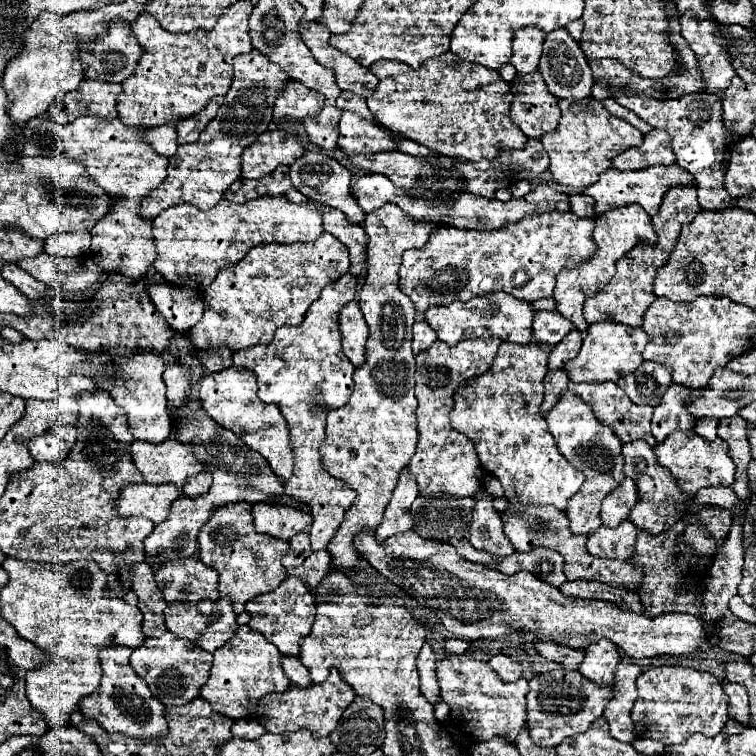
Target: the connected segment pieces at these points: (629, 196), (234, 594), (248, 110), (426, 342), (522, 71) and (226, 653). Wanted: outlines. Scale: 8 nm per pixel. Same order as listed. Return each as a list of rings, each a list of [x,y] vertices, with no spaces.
[[[655,165],[655,167],[647,167],[643,171],[617,171],[617,169],[609,169],[605,171],[599,181],[591,187],[585,189],[585,195],[595,199],[595,213],[603,215],[607,211],[613,211],[617,207],[625,207],[625,205],[641,205],[651,217],[657,215],[659,205],[663,201],[663,195],[671,189],[671,187],[679,187],[679,185],[695,185],[695,177],[687,171],[683,171],[681,167],[665,167],[665,165]]]
[[[239,501],[217,507],[209,523],[201,527],[197,543],[199,543],[199,559],[207,567],[219,571],[219,595],[229,597],[237,615],[243,613],[245,603],[249,603],[257,595],[273,591],[285,579],[281,559],[289,551],[289,545],[287,541],[257,533],[253,529],[249,503]]]
[[[259,51],[237,55],[233,59],[233,85],[223,97],[215,119],[207,125],[203,135],[195,143],[179,145],[177,153],[169,157],[169,169],[165,181],[141,201],[141,219],[155,219],[163,209],[189,203],[201,211],[209,211],[221,199],[227,187],[241,177],[241,153],[245,147],[255,143],[259,133],[267,131],[271,125],[273,103],[287,83],[287,73],[271,63]]]
[[[417,321],[413,325],[413,353],[415,355],[425,351],[427,347],[431,347],[435,341],[437,341],[437,335],[435,335],[435,331],[427,323]]]
[[[521,27],[515,33],[513,57],[509,63],[517,69],[519,75],[527,75],[531,71],[537,71],[543,41],[545,41],[545,33],[539,31],[537,27]]]
[[[243,625],[223,647],[213,653],[211,675],[209,681],[201,687],[201,697],[213,707],[213,711],[219,711],[221,715],[237,721],[249,719],[263,695],[273,691],[287,691],[289,685],[291,681],[283,673],[279,649],[257,631]]]

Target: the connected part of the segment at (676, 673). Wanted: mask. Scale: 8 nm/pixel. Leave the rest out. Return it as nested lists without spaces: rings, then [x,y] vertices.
[[[653,667],[637,679],[639,697],[631,711],[637,737],[661,741],[663,745],[685,743],[689,735],[701,733],[713,737],[721,733],[729,721],[729,699],[721,683],[711,673],[701,673],[689,667]]]

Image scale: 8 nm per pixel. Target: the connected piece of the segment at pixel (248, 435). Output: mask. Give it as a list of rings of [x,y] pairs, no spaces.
[[[237,367],[223,369],[219,373],[205,375],[201,379],[201,389],[199,389],[199,399],[203,409],[209,413],[209,417],[219,425],[229,431],[233,431],[241,441],[261,453],[261,457],[269,463],[271,471],[285,483],[293,475],[293,447],[289,439],[289,429],[287,421],[283,419],[281,411],[277,405],[267,405],[257,397],[257,379],[251,371],[239,371]]]

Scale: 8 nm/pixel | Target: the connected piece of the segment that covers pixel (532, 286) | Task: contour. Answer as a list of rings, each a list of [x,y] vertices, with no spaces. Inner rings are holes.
[[[571,211],[525,216],[520,222],[505,224],[499,231],[461,231],[455,227],[441,227],[431,233],[421,249],[409,249],[403,253],[399,289],[411,297],[415,309],[421,313],[433,305],[449,305],[455,299],[469,301],[473,295],[495,291],[505,291],[521,301],[533,303],[541,297],[553,295],[559,271],[579,267],[585,259],[593,257],[597,251],[597,245],[591,239],[593,229],[593,219],[581,219]],[[519,269],[529,275],[529,281],[513,281]]]

